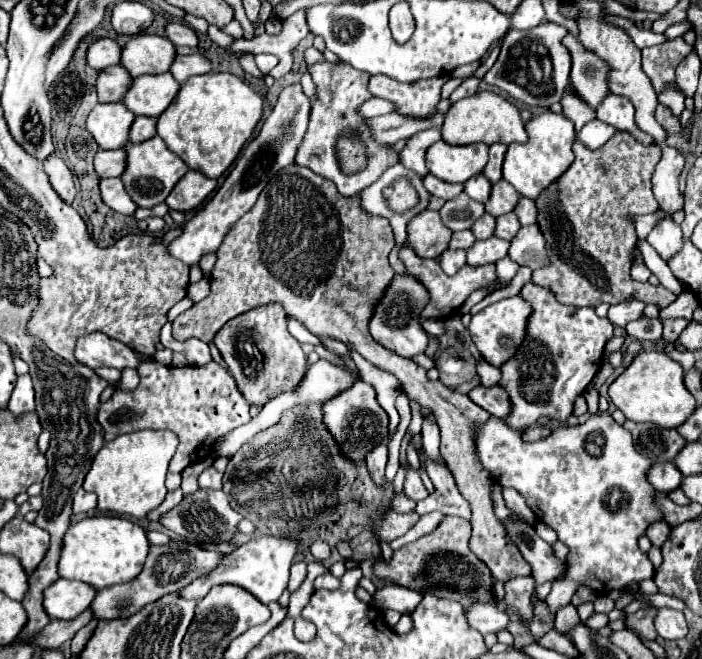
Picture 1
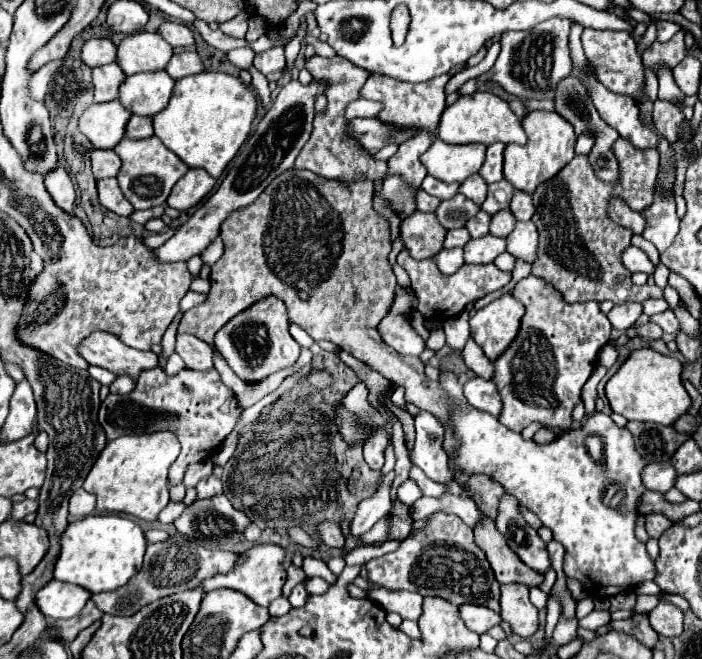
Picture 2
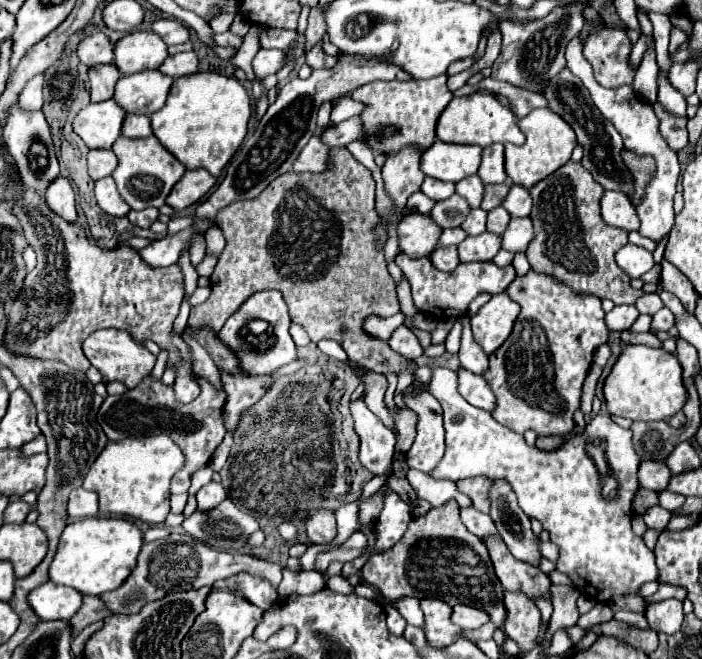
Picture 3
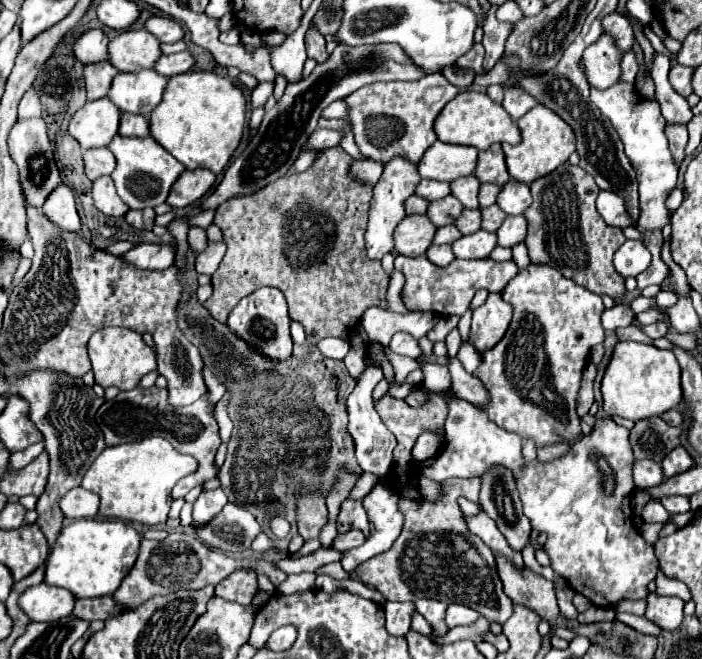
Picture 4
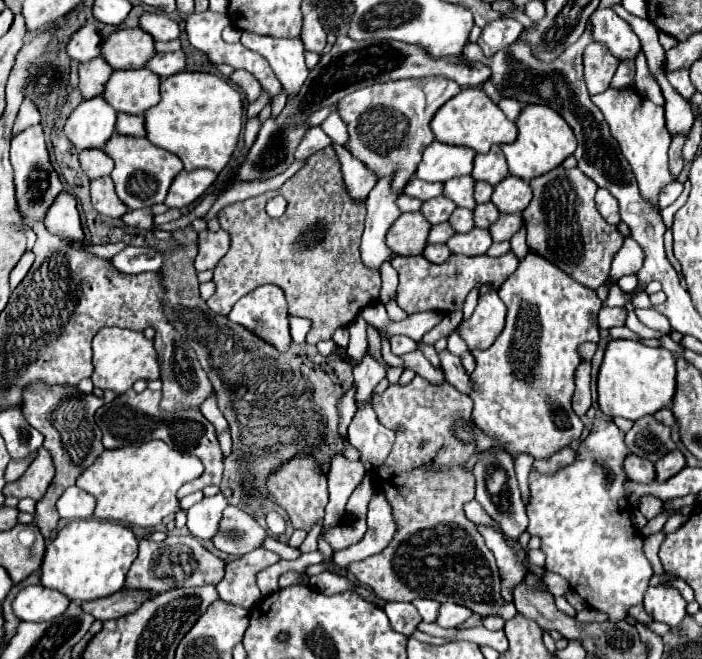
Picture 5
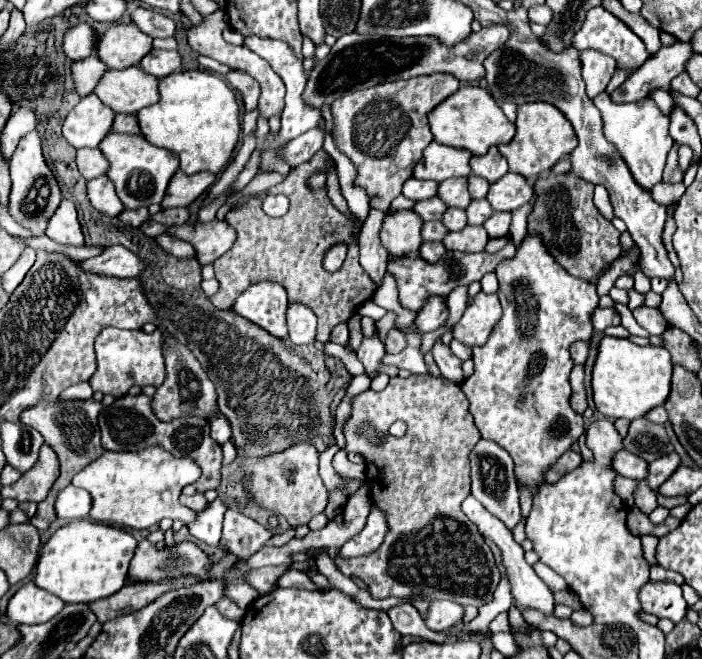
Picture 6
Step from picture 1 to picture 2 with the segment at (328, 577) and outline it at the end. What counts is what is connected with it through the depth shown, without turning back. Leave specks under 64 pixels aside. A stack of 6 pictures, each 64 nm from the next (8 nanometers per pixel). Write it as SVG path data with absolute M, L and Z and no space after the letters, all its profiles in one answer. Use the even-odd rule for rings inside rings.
M310 578L306 580L306 590L310 594L324 594L330 588L330 584L324 578Z

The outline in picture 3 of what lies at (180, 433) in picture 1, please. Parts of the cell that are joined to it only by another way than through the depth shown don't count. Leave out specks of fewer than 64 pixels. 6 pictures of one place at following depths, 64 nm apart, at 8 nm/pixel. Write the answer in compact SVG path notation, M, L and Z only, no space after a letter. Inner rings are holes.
M196 374L196 382L200 384L200 396L190 404L180 404L174 398L172 386L164 386L162 380L146 376L136 388L128 390L122 396L108 396L98 410L98 424L106 432L108 440L124 440L124 438L140 438L150 434L170 434L172 440L184 452L184 468L180 476L172 478L171 494L180 494L188 490L194 470L204 468L218 444L224 440L226 424L224 424L224 404L226 392L212 386L206 378Z

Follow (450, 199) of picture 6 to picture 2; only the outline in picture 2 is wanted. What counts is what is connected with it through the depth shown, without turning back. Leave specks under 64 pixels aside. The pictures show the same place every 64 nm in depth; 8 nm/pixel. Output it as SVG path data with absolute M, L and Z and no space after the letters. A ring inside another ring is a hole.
M478 174L466 178L466 180L460 184L460 192L462 192L466 198L474 200L476 204L482 204L482 202L484 202L486 190L488 190L488 184L486 184Z

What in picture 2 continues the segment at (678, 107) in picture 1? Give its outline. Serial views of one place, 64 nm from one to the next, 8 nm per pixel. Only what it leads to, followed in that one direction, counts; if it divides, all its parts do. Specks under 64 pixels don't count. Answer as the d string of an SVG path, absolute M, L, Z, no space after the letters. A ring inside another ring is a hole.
M662 68L660 74L658 74L658 99L661 99L666 102L673 102L674 100L680 101L680 104L684 102L684 94L680 92L674 78L672 78L672 70L670 68Z

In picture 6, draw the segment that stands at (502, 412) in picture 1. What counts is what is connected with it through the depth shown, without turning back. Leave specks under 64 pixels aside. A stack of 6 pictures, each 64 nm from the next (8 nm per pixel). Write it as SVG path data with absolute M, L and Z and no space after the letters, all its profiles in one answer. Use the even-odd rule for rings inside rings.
M440 340L434 344L432 348L432 354L434 354L434 360L442 372L444 378L448 378L450 382L454 384L462 384L464 382L464 372L462 372L462 360L456 358L452 354L452 350L448 346L444 346Z

